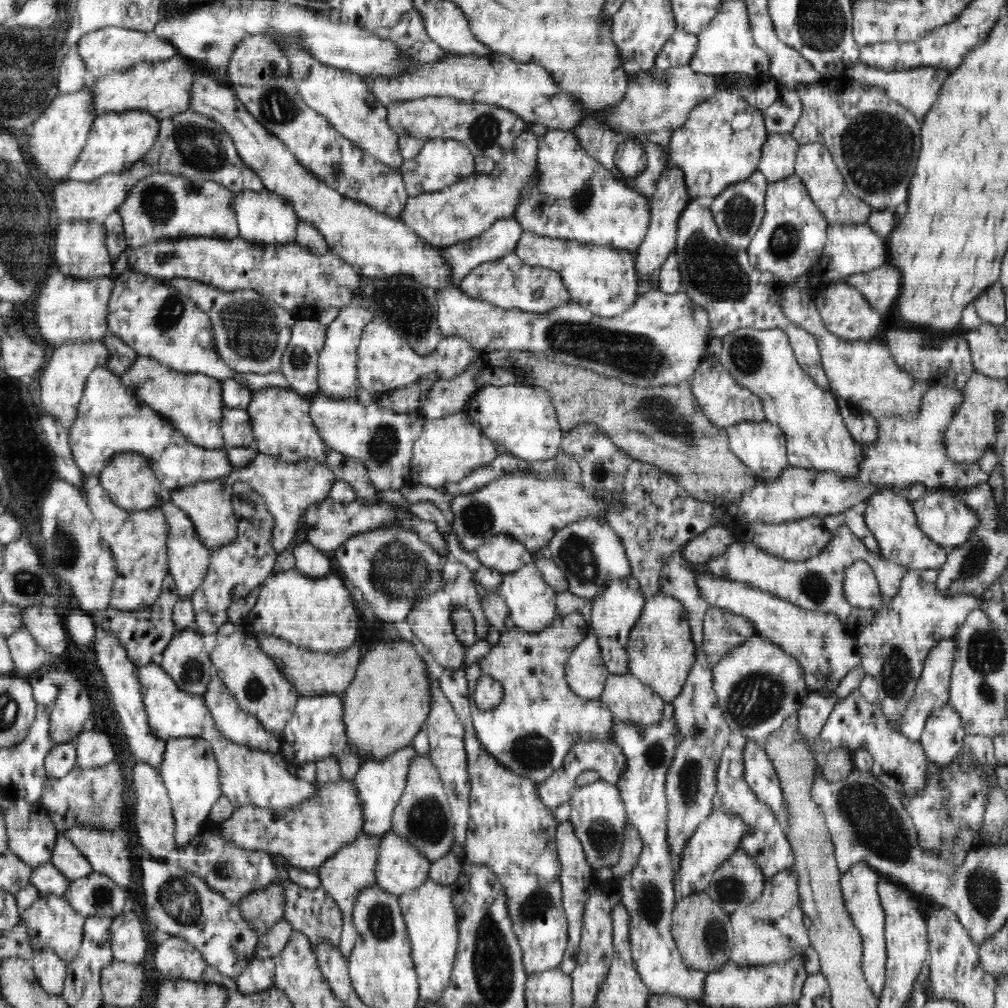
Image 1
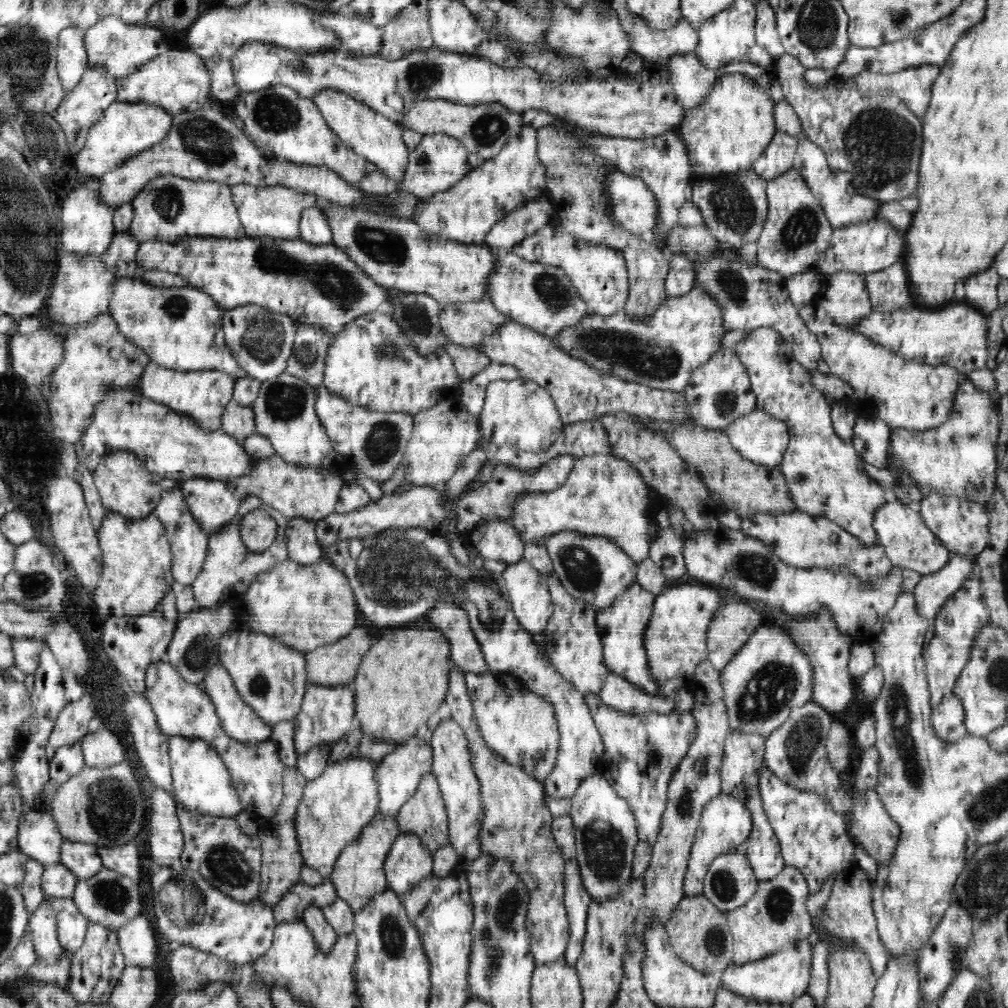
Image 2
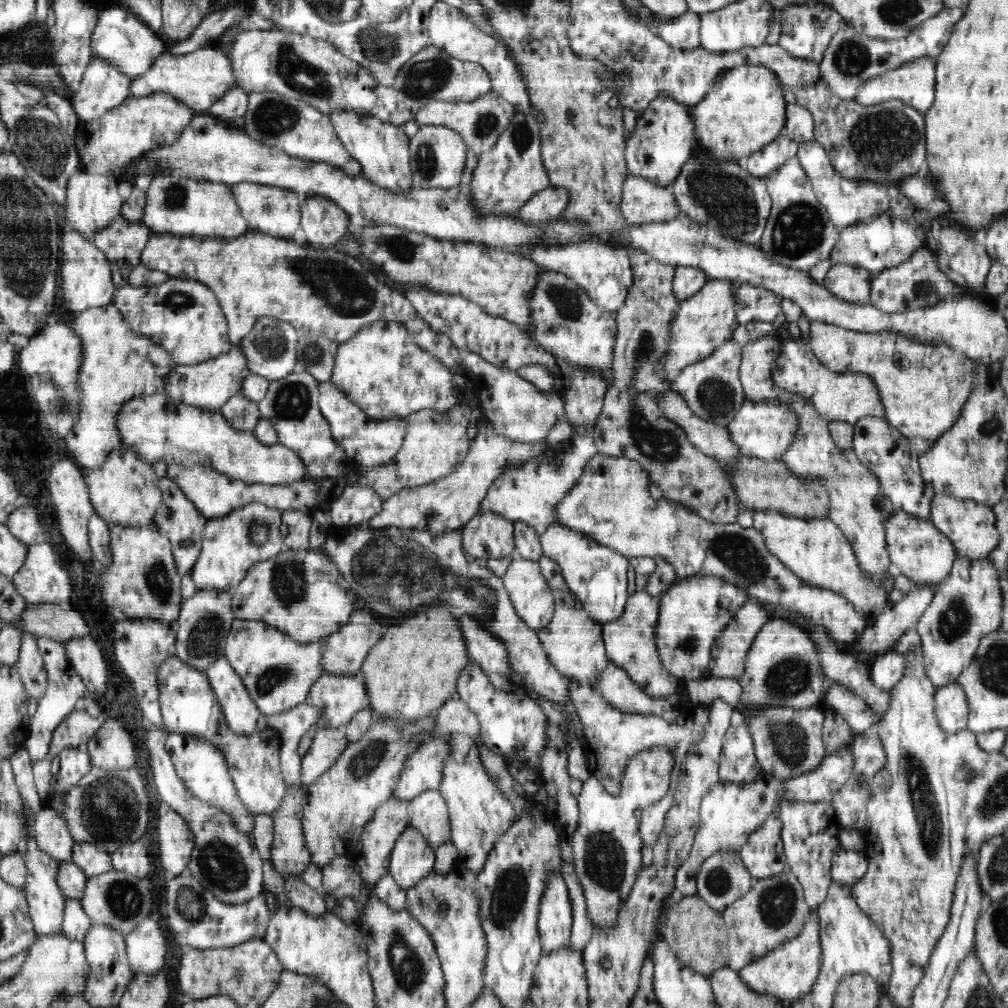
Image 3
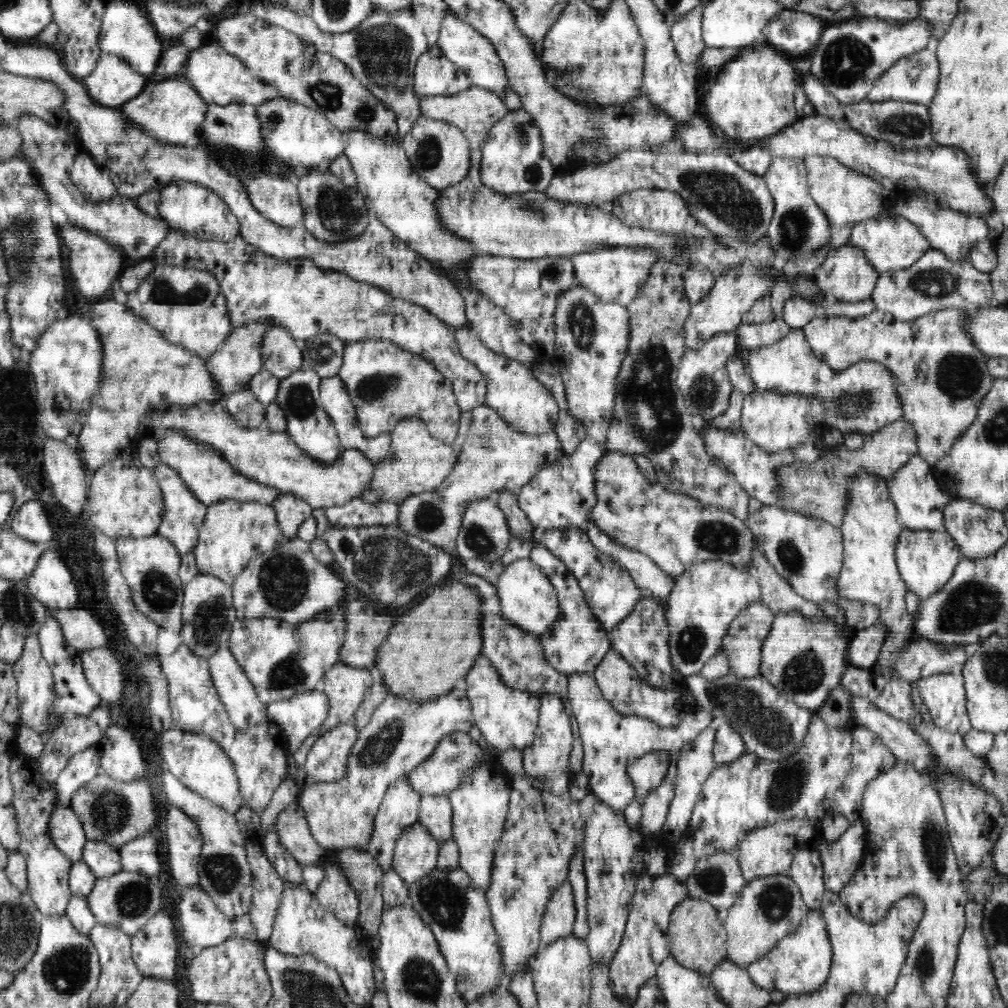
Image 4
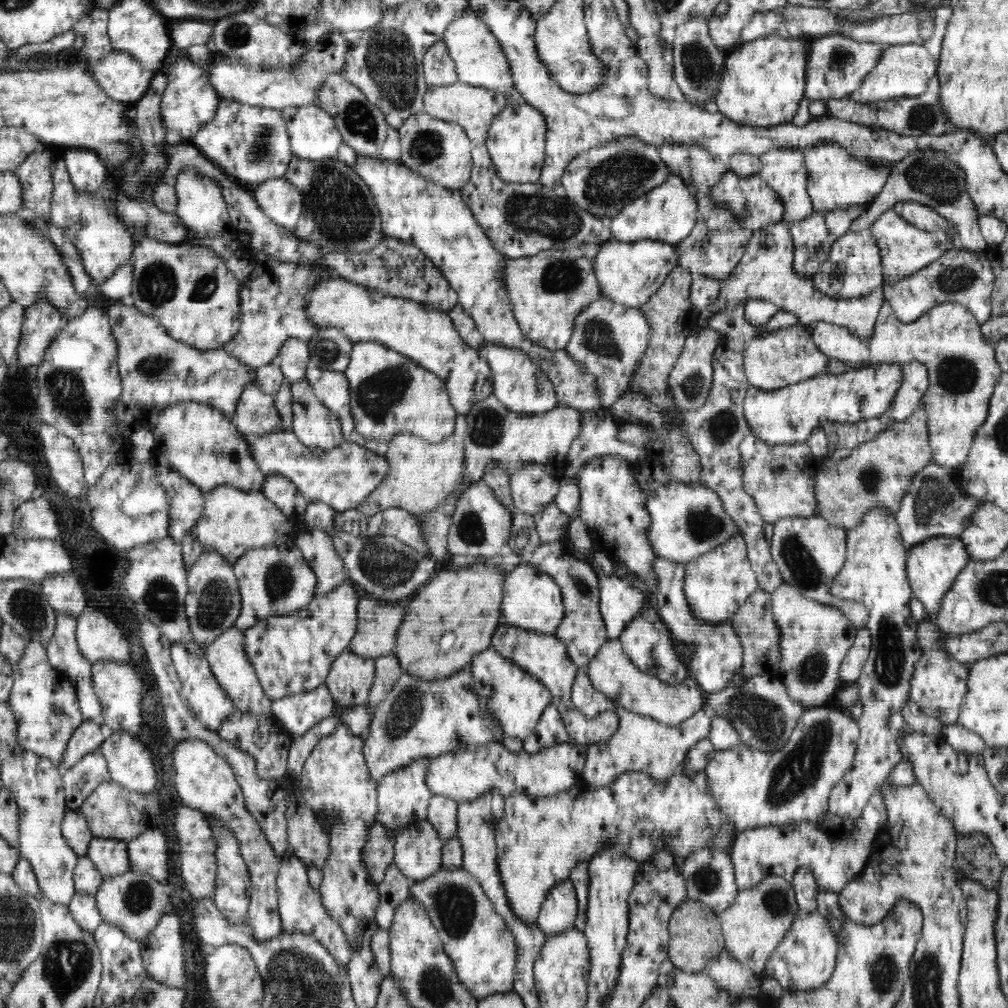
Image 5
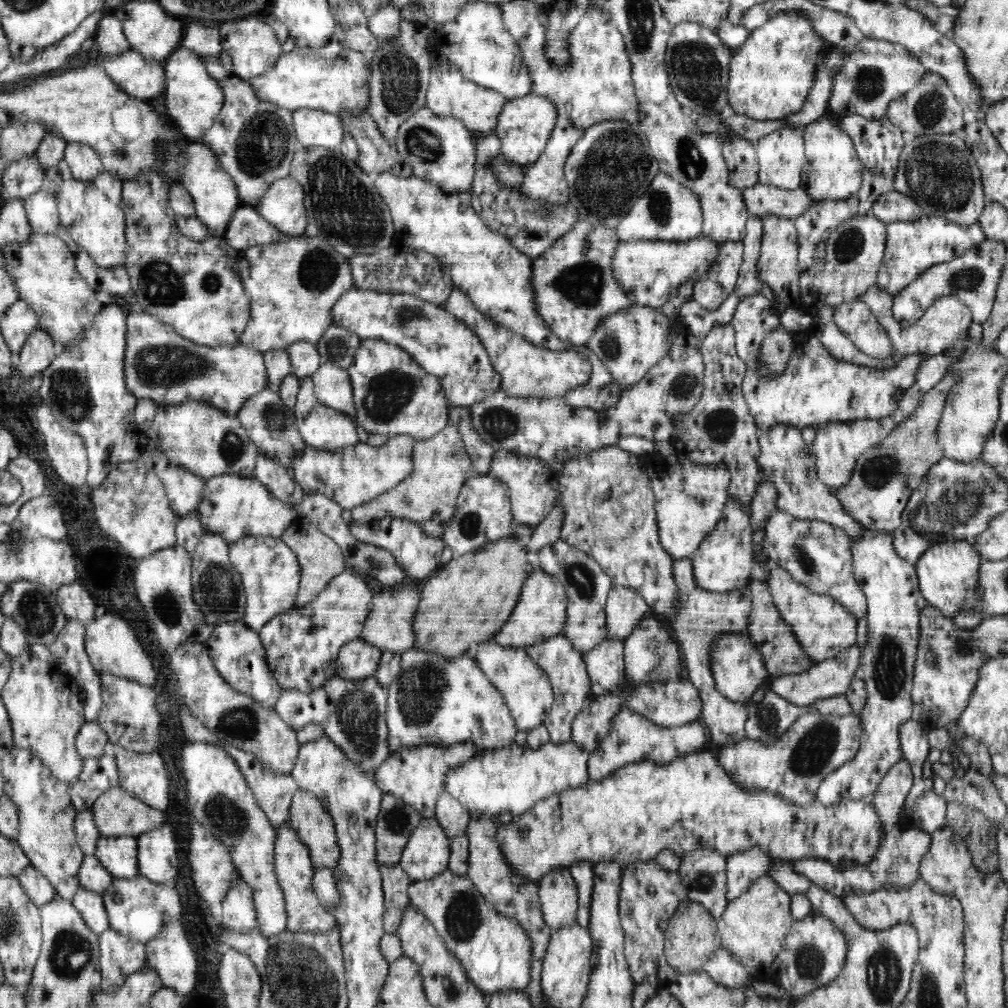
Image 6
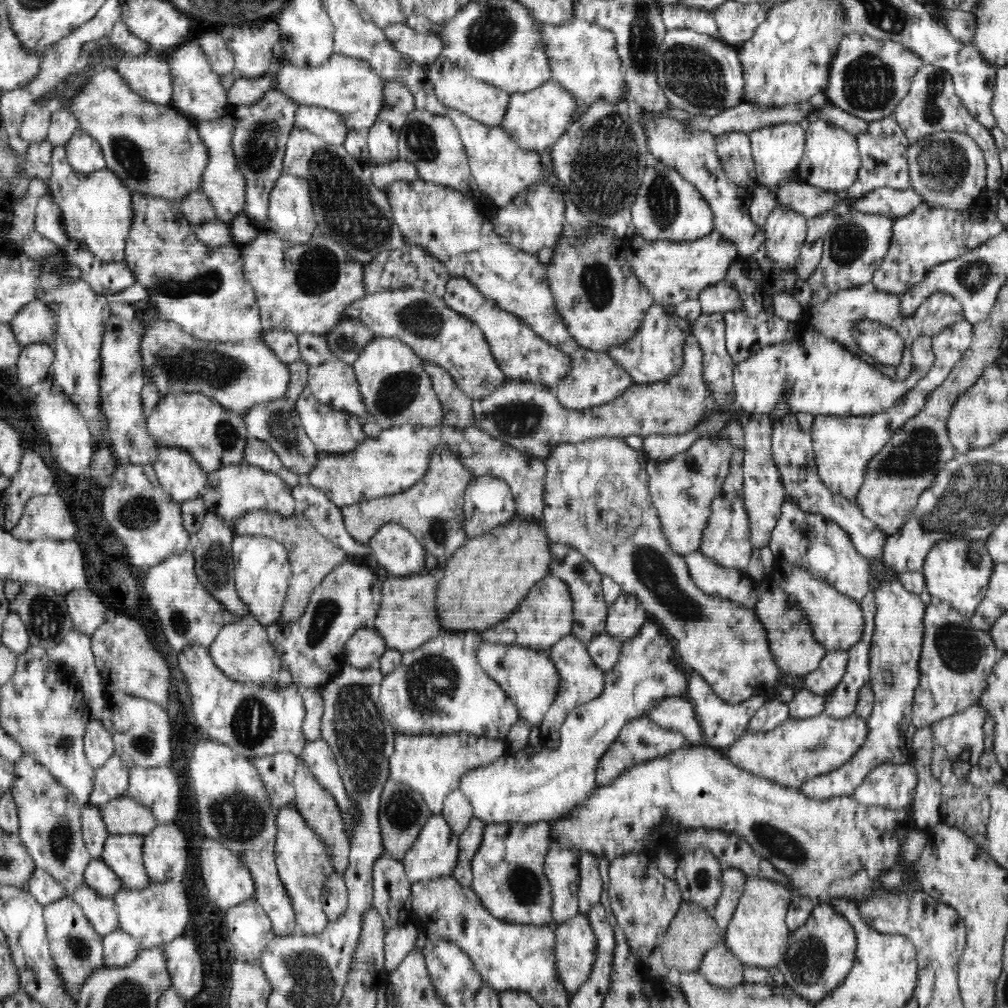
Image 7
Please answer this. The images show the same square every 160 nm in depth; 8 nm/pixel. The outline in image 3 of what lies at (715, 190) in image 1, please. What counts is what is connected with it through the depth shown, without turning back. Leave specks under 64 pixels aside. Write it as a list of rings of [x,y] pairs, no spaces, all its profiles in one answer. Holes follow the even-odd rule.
[[[742,64],[724,71],[715,81],[708,94],[699,104],[691,108],[692,119],[699,144],[706,150],[706,156],[724,160],[740,160],[752,152],[759,151],[784,133],[788,114],[786,99],[782,92],[779,76],[771,68],[759,64]]]

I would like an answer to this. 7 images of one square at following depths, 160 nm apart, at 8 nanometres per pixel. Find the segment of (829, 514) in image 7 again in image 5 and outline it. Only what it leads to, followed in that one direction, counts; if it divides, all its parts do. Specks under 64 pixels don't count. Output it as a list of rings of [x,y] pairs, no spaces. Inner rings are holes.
[[[750,434],[740,443],[740,453],[744,459],[744,489],[756,501],[758,511],[768,526],[780,518],[820,517],[814,478],[821,459],[814,457],[805,441],[769,445]]]

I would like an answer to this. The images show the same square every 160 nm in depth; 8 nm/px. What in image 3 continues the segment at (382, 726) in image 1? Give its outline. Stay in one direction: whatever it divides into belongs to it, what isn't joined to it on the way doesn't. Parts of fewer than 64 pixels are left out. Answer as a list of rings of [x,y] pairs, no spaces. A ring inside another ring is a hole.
[[[438,602],[413,618],[405,617],[403,624],[388,627],[380,640],[372,646],[360,674],[365,680],[371,700],[370,707],[376,718],[391,716],[405,719],[407,722],[416,722],[436,714],[446,699],[457,693],[460,672],[472,661],[469,659],[467,644],[456,616],[451,612],[447,602]]]

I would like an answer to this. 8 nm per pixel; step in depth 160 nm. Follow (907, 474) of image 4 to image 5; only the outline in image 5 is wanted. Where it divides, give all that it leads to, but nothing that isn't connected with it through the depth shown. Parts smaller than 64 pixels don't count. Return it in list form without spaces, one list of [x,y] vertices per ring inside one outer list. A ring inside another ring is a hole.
[[[932,463],[914,476],[912,486],[894,517],[900,528],[904,549],[908,552],[912,547],[932,537],[960,538],[964,530],[972,524],[972,516],[984,503],[970,495],[964,486],[955,481],[953,470],[955,469],[952,467]]]

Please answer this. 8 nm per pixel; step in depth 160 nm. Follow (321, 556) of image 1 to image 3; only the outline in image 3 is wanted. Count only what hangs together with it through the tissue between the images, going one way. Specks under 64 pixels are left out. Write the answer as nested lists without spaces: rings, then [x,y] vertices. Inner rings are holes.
[[[282,510],[281,520],[284,525],[284,543],[286,549],[300,550],[310,548],[308,538],[312,525],[312,515],[301,510]]]

